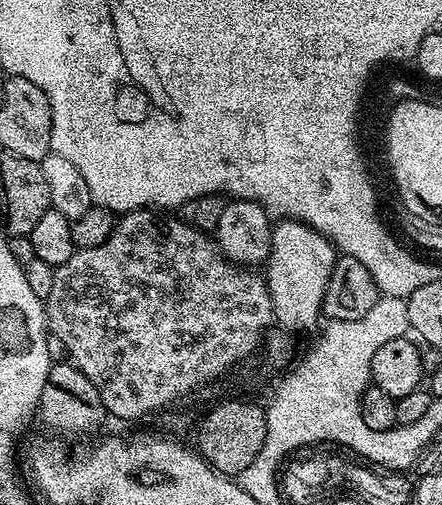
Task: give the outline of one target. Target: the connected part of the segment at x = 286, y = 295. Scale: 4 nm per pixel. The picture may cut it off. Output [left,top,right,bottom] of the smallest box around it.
[264,220,335,333]

